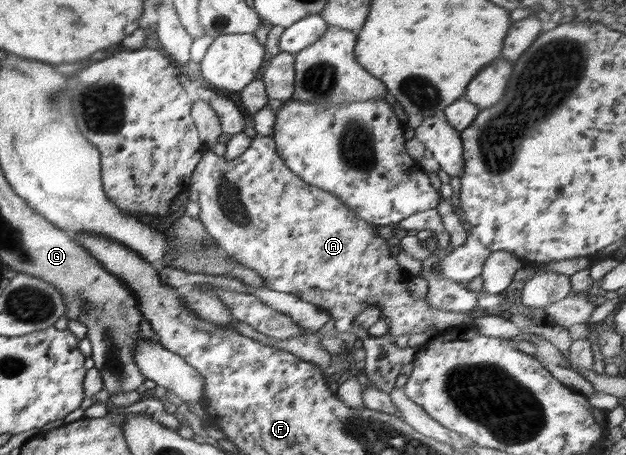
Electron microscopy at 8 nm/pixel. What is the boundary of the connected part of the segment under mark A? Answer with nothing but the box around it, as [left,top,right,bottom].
[189,135,474,338]

